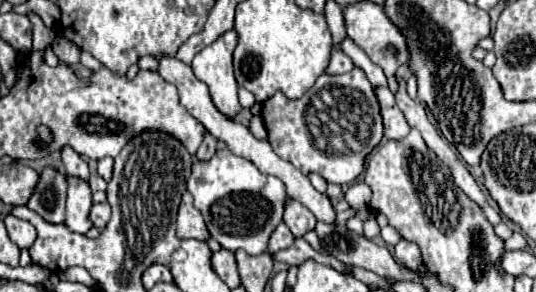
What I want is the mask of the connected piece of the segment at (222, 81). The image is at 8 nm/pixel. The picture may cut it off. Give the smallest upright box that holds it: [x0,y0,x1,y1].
[191,31,241,119]

